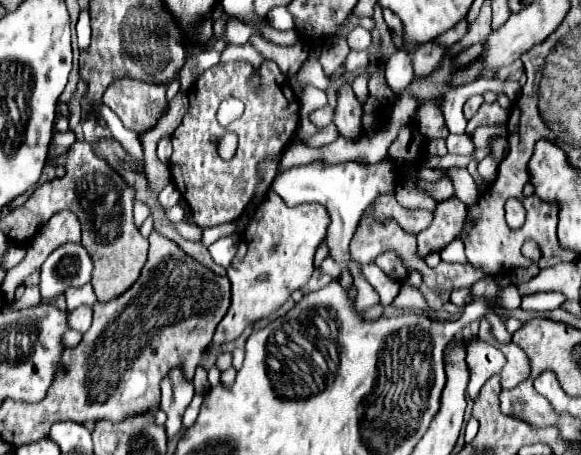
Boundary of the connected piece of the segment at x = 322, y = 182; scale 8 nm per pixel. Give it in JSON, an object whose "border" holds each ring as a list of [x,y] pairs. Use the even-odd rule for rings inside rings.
{"border":[[[313,161],[313,163],[301,165],[301,167],[291,167],[287,171],[281,171],[273,179],[269,189],[273,193],[277,193],[287,207],[295,207],[301,203],[321,203],[327,207],[327,211],[331,213],[331,229],[327,235],[327,245],[329,245],[331,257],[343,269],[341,285],[351,293],[353,279],[345,267],[351,261],[349,259],[349,241],[351,241],[355,227],[361,221],[367,205],[379,193],[387,193],[387,181],[391,181],[391,165],[375,163],[375,165],[367,165],[367,169],[363,169],[363,165],[355,165],[355,161],[337,163],[337,165],[319,165],[319,161]]]}

